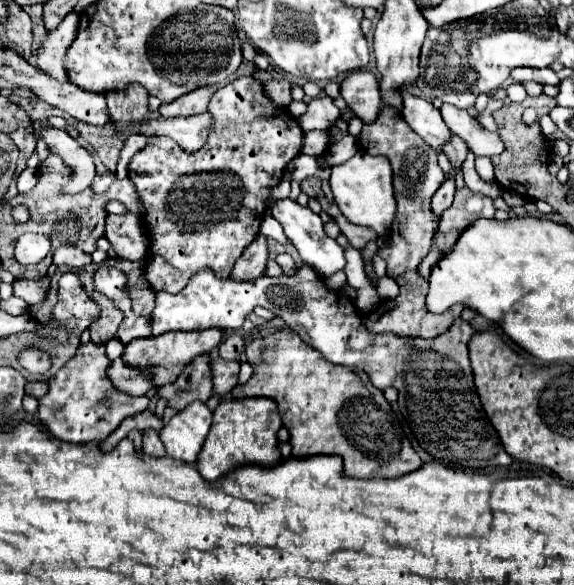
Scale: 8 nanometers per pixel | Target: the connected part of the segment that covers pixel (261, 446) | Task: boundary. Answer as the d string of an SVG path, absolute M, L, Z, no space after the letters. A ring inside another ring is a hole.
M231 398L219 402L219 406L213 410L213 424L197 460L199 474L205 480L213 482L227 470L233 470L243 464L275 466L281 460L277 440L279 428L281 418L277 412L277 404L271 398L247 398L247 400Z

